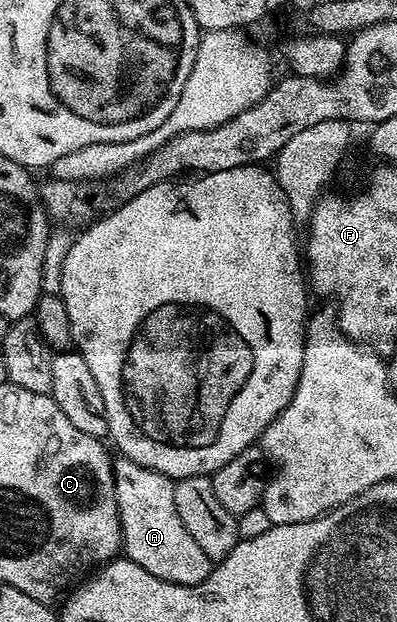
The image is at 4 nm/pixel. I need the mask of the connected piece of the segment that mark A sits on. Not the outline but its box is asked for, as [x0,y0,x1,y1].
[114,458,213,586]

